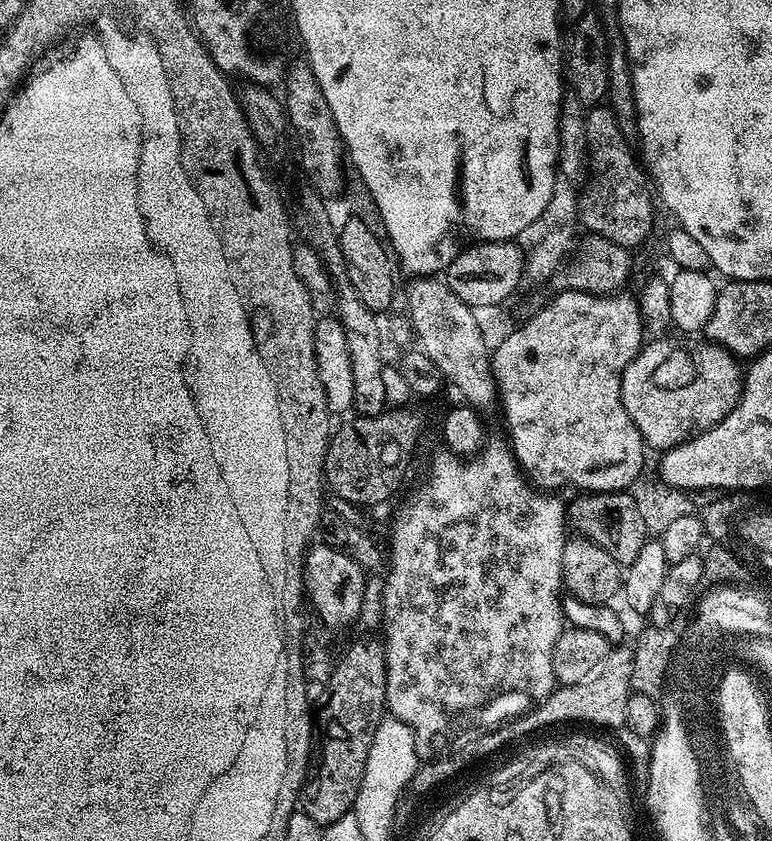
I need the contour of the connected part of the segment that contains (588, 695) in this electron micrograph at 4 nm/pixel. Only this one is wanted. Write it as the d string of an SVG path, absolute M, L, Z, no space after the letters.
M619 647L618 652L610 653L602 659L583 682L574 686L557 687L551 694L535 705L536 716L531 716L529 711L523 714L528 717L519 717L519 728L531 728L534 734L542 728L548 728L551 724L564 724L567 720L581 720L584 724L601 724L604 728L616 730L624 724L626 718L626 702L632 695L631 670L634 667L633 649L631 647Z

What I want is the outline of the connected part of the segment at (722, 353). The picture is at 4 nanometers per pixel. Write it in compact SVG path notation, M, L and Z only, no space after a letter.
M656 340L645 343L638 355L630 361L624 371L620 393L626 414L640 431L649 449L667 450L693 440L698 434L710 430L720 424L734 410L740 401L742 387L742 368L739 368L737 357L724 348L711 342L703 342L697 348L683 348L680 344L671 344L668 340Z

